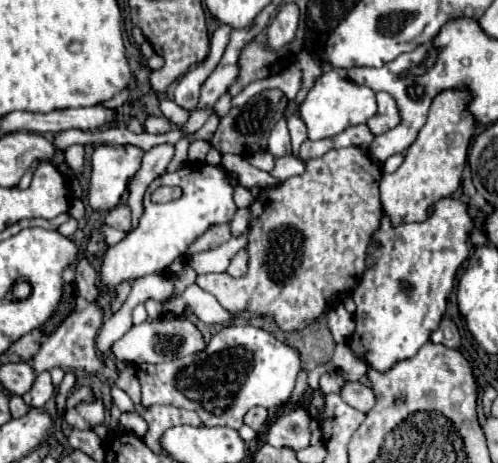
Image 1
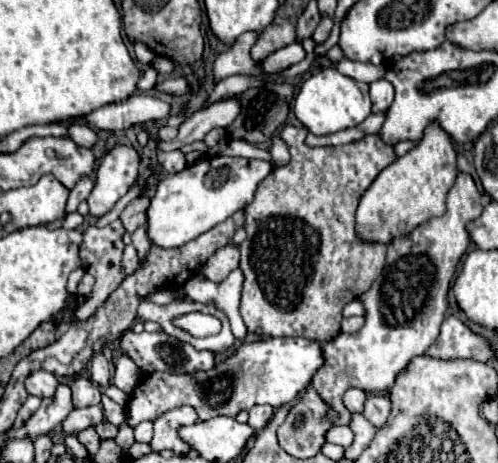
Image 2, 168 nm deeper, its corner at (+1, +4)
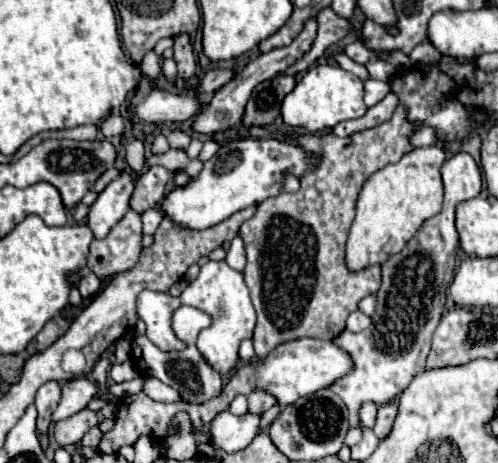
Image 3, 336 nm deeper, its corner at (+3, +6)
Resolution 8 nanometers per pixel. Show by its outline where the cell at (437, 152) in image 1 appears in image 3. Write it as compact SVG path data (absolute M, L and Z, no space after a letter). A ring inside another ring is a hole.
M436 144L414 148L412 152L404 154L400 162L388 164L366 180L356 200L356 218L346 244L346 264L350 270L356 272L370 264L382 264L388 256L404 248L404 244L418 232L424 220L436 216L442 210L444 186L440 168L444 160L446 154Z

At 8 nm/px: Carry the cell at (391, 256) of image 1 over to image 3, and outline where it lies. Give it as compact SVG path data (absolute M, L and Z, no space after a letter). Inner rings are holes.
M458 152L442 166L444 180L444 206L442 212L428 220L428 224L436 226L440 234L440 248L428 250L420 240L414 252L416 260L410 260L406 248L400 260L400 254L390 256L382 264L382 284L376 292L376 312L372 316L372 324L358 334L340 334L334 338L334 344L346 350L354 362L354 368L330 384L330 390L336 392L350 410L350 426L358 426L358 408L362 402L386 404L396 398L416 376L416 372L424 370L426 356L430 352L432 334L442 318L444 310L444 290L450 286L454 278L456 264L456 248L458 248L458 232L454 226L456 206L480 194L480 170L470 154Z

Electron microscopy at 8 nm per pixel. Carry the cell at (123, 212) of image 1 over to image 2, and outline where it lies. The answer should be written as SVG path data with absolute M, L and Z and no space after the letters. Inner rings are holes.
M142 194L124 208L124 212L120 214L120 220L122 220L128 234L132 234L140 226L146 226L148 206L150 206L150 194Z

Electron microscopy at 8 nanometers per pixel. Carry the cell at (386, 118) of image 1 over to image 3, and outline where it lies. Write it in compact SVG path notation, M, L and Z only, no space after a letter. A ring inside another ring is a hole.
M366 80L364 82L364 90L366 90L366 94L364 94L366 106L374 106L390 92L390 84L388 82L380 82L380 80Z

